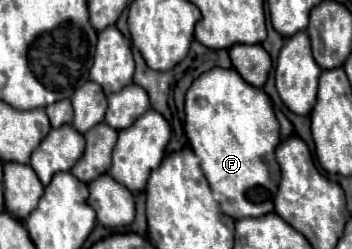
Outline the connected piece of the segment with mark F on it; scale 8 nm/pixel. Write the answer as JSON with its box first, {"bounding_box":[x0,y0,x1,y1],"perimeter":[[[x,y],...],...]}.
{"bounding_box":[184,68,280,220],"perimeter":[[[234,68],[204,72],[186,92],[184,132],[224,214],[240,220],[274,210],[280,180],[274,150],[280,144],[280,124],[264,90],[244,82]]]}

